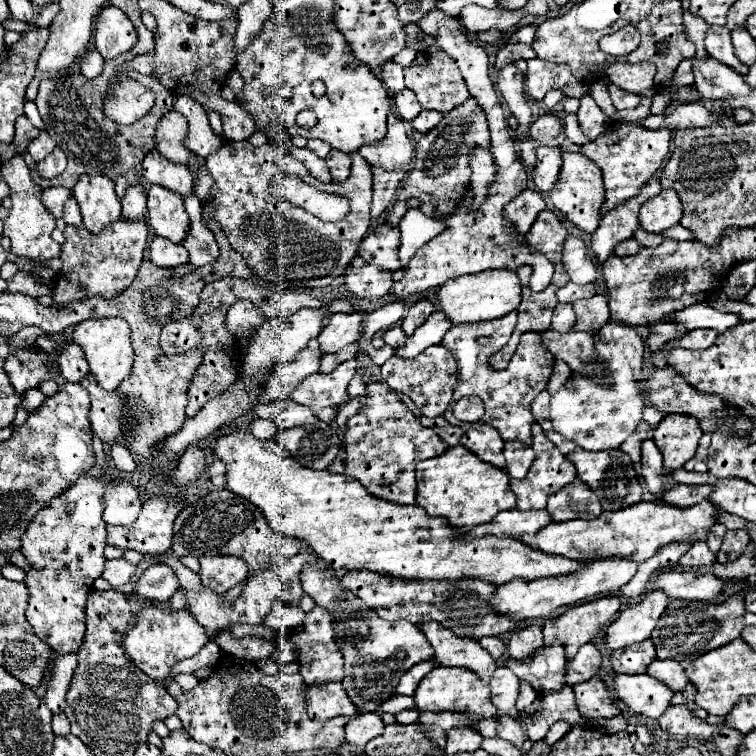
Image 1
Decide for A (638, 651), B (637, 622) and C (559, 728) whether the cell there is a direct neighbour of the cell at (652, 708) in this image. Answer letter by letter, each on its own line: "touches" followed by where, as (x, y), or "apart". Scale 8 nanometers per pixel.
A: touches (632, 673)
B: apart
C: apart

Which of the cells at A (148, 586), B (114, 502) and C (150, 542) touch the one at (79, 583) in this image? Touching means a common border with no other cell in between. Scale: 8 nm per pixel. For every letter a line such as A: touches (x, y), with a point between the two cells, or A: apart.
A: apart
B: touches (104, 504)
C: touches (106, 534)

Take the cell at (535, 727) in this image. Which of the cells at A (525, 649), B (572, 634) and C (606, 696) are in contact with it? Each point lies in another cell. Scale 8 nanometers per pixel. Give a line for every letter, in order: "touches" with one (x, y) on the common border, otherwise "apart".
A: apart
B: apart
C: touches (575, 702)

